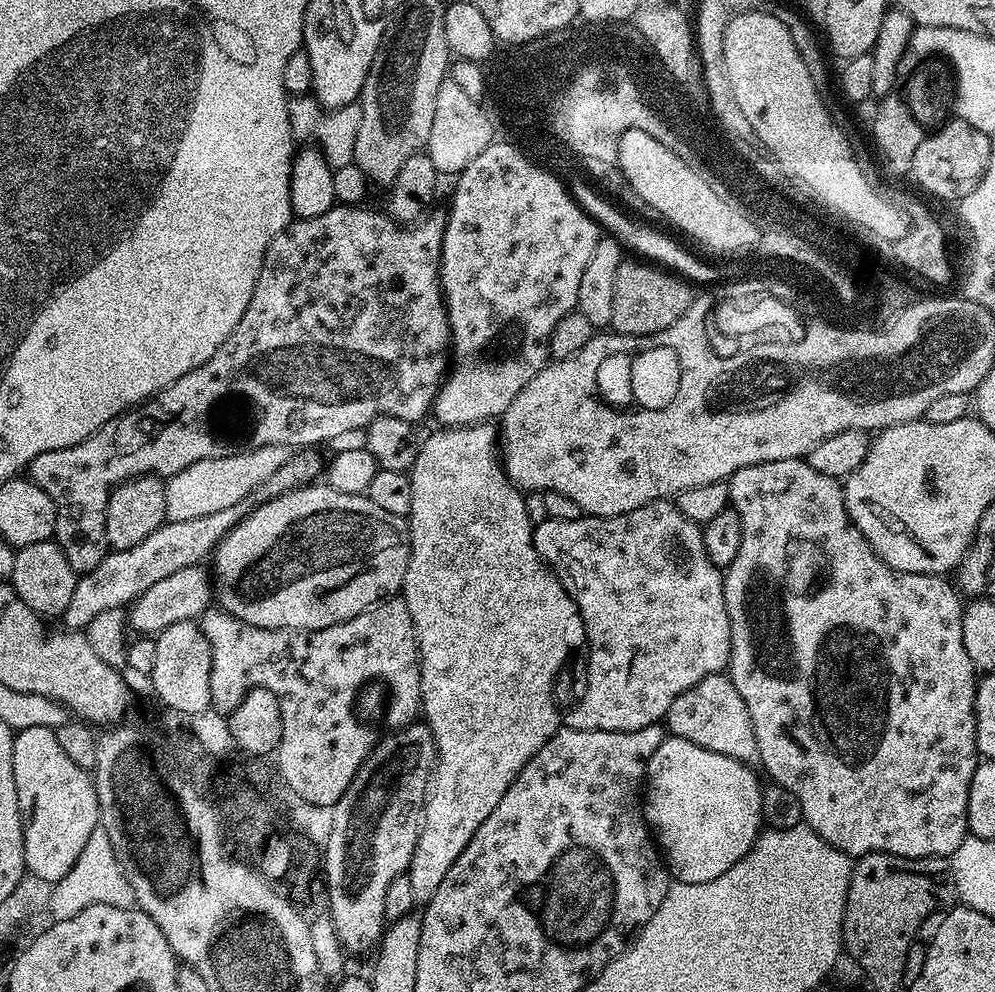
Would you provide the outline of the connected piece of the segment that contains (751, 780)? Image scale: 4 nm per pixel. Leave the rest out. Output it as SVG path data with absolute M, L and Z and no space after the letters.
M671 734L665 735L664 741L654 750L654 754L648 760L646 775L642 781L642 807L644 810L644 823L648 825L654 843L667 867L668 875L673 881L682 884L693 884L694 882L710 882L718 878L718 874L726 874L730 866L734 866L742 857L752 850L756 844L756 837L762 831L760 823L766 820L766 809L764 807L764 792L760 788L760 780L751 772L749 765L742 760L736 760L726 754L718 754L714 750L706 750L694 742L690 742L681 736Z

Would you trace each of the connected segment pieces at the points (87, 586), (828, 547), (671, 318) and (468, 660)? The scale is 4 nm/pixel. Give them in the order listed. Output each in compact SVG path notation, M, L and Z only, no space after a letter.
M247 503L231 504L222 510L214 510L214 514L202 514L189 520L168 520L154 534L149 534L138 546L130 546L130 550L109 551L107 556L94 566L94 570L83 573L74 586L74 595L70 597L70 606L66 606L62 617L63 627L68 630L84 630L98 614L123 609L131 605L133 600L154 582L162 582L162 578L170 578L170 574L178 574L183 568L195 568L215 551L216 544L234 530L234 526L248 515Z
M834 490L834 494L790 494L790 498L772 498L772 502L762 504L744 504L744 508L736 511L742 522L742 546L738 546L738 558L724 572L724 597L726 598L726 614L730 614L730 658L726 669L731 676L738 694L742 694L742 702L746 702L746 710L750 710L750 722L754 726L756 739L756 754L759 763L764 763L766 771L772 775L773 785L792 792L800 807L803 823L813 828L818 835L830 846L842 850L850 858L859 858L867 852L885 852L906 858L926 858L927 856L943 856L950 858L958 846L962 846L968 830L968 798L970 796L970 782L974 778L974 770L978 763L976 751L976 685L978 683L978 669L970 662L970 654L966 654L966 646L962 646L962 614L964 604L957 585L944 576L927 576L913 572L895 572L889 564L882 562L882 558L870 546L870 542L854 526L848 517L844 505L844 490Z
M648 262L638 263L620 264L614 278L614 314L610 328L621 336L649 336L674 326L686 314L694 295L693 289L688 289L687 279Z
M485 422L471 426L444 426L439 430L441 432L432 432L425 440L423 437L422 443L416 450L416 461L412 463L410 469L414 502L410 502L410 514L406 518L408 541L410 542L410 562L408 563L408 577L404 579L402 589L402 598L414 622L416 646L420 654L422 716L436 743L436 767L422 809L420 837L406 873L410 887L414 890L416 904L420 906L427 906L430 898L434 898L438 886L442 886L442 878L446 878L446 873L450 870L450 866L454 866L458 854L462 854L470 838L474 838L474 830L478 830L478 826L482 826L482 822L490 818L494 806L502 802L502 794L510 790L518 774L530 762L530 758L534 758L534 754L538 754L538 750L542 750L542 746L550 742L552 735L560 731L562 712L556 698L556 680L565 671L564 663L567 662L568 655L579 644L581 647L586 640L584 623L576 602L570 598L570 594L562 586L555 572L536 553L536 547L532 541L534 525L527 516L525 493L508 479L508 475L504 473L501 457L498 455L497 425Z

